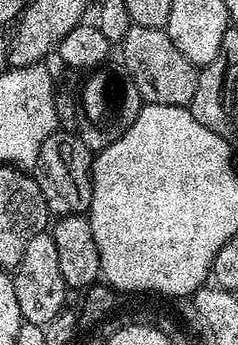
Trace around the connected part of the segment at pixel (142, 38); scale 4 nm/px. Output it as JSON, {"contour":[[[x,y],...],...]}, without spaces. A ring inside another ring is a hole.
{"contour":[[[133,25],[126,33],[126,37],[118,44],[118,55],[124,58],[124,67],[128,70],[127,78],[138,89],[141,100],[145,104],[154,105],[174,105],[175,107],[188,107],[194,97],[194,89],[198,89],[198,77],[200,71],[196,64],[192,63],[186,57],[182,57],[178,45],[170,41],[167,30],[164,29],[146,29]]]}

